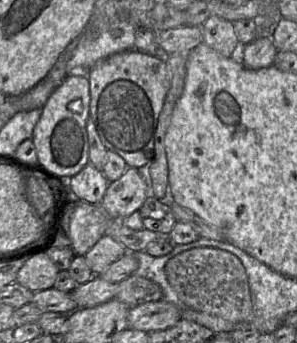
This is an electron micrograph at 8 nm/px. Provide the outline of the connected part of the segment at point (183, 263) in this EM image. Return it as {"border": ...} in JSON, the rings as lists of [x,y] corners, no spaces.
{"border":[[[212,247],[193,248],[169,260],[165,265],[165,274],[186,306],[233,323],[252,320],[253,303],[246,270],[232,253]]]}

